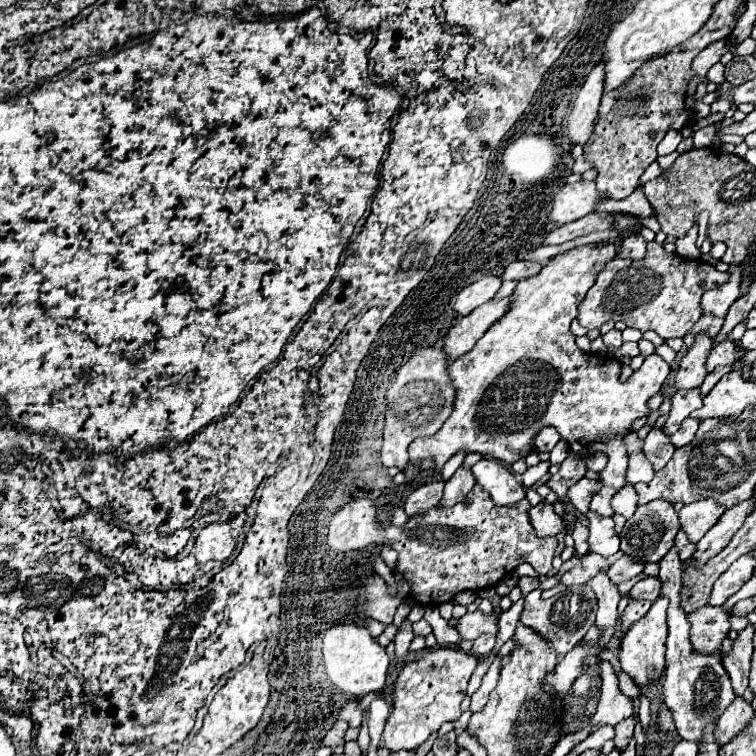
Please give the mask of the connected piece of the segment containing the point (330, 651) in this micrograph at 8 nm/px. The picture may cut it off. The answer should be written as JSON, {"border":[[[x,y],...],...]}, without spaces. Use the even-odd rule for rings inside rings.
{"border":[[[355,623],[333,625],[323,635],[321,653],[323,653],[323,663],[327,665],[323,669],[327,671],[329,681],[341,693],[349,695],[349,699],[367,695],[371,691],[379,693],[383,689],[385,677],[387,677],[387,667],[389,667],[389,657],[387,657],[385,649],[369,635],[365,625],[355,625]],[[341,655],[343,655],[343,671],[341,671]]]}

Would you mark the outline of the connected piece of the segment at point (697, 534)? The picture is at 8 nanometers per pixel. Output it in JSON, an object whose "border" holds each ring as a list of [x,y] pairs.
{"border":[[[713,499],[689,503],[679,511],[681,529],[687,533],[687,539],[691,543],[697,543],[697,539],[701,539],[709,531],[709,527],[713,527],[713,523],[717,523],[717,519],[723,515],[723,511],[725,511],[725,507],[717,505]]]}

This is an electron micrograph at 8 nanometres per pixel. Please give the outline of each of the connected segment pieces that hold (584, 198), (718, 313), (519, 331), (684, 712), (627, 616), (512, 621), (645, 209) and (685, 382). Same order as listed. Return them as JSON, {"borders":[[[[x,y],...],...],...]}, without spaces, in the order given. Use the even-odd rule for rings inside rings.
{"borders":[[[[577,181],[577,183],[565,183],[561,191],[555,193],[555,199],[551,199],[549,217],[561,225],[573,221],[573,217],[579,219],[583,211],[591,213],[595,207],[595,201],[601,199],[601,195],[595,189],[595,181]]],[[[731,265],[729,267],[729,281],[725,285],[721,285],[719,289],[711,289],[703,295],[701,299],[701,307],[703,307],[703,313],[709,313],[713,317],[725,317],[727,315],[727,309],[729,305],[741,295],[739,287],[741,287],[741,273],[737,269],[737,265]]],[[[613,241],[581,245],[551,257],[537,275],[517,283],[511,295],[513,307],[489,327],[469,353],[449,363],[449,377],[457,389],[453,413],[435,435],[409,445],[409,467],[403,471],[409,483],[417,483],[423,475],[439,475],[445,461],[457,451],[479,453],[511,465],[529,455],[531,441],[543,427],[553,425],[576,454],[589,456],[590,449],[591,454],[597,449],[609,457],[605,471],[599,474],[604,485],[618,490],[625,485],[623,437],[631,431],[631,421],[649,415],[647,401],[659,393],[669,365],[653,353],[621,383],[621,365],[615,357],[583,353],[569,333],[569,325],[579,313],[577,307],[605,263],[615,257]],[[423,459],[431,459],[433,467],[423,469]]],[[[673,547],[661,561],[659,561],[661,569],[659,569],[659,579],[661,579],[661,597],[667,597],[669,609],[667,609],[667,625],[669,625],[669,635],[667,635],[667,667],[665,667],[665,681],[663,681],[663,695],[665,695],[665,705],[673,711],[677,729],[681,739],[689,739],[695,743],[701,743],[701,735],[705,731],[705,727],[709,723],[715,723],[721,713],[725,711],[725,707],[729,707],[729,703],[735,699],[733,695],[733,687],[729,683],[729,675],[721,663],[719,655],[697,655],[691,649],[689,643],[689,621],[685,617],[685,613],[681,611],[681,561],[679,561],[679,553],[677,547]]],[[[629,599],[629,605],[623,611],[623,615],[621,615],[621,621],[623,621],[621,631],[625,633],[629,629],[629,625],[633,625],[635,621],[639,621],[649,611],[651,605],[653,605],[653,601],[647,601],[647,599]]],[[[521,595],[521,599],[517,603],[513,603],[507,611],[501,613],[499,617],[499,633],[497,633],[497,643],[495,643],[495,649],[499,649],[505,641],[509,641],[513,637],[513,631],[515,631],[515,625],[519,623],[519,615],[523,611],[523,601],[525,597]]],[[[641,185],[635,189],[633,195],[629,195],[623,201],[611,201],[611,199],[603,199],[597,207],[597,213],[633,213],[637,217],[649,217],[653,215],[653,207],[649,205]]],[[[699,333],[695,337],[695,345],[679,363],[679,371],[675,375],[675,389],[695,389],[703,383],[707,375],[705,359],[711,351],[711,343],[713,339],[707,333]]]]}

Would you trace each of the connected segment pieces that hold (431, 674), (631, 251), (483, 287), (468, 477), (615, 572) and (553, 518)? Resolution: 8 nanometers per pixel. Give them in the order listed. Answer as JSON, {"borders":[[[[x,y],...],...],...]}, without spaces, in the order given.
{"borders":[[[[433,647],[417,655],[417,659],[403,665],[395,681],[393,711],[381,735],[381,747],[389,751],[417,749],[441,723],[455,721],[461,715],[461,701],[467,693],[467,683],[477,667],[477,657],[457,647]]],[[[631,235],[631,237],[621,241],[619,257],[625,257],[625,259],[643,259],[645,257],[645,247],[647,247],[647,241],[641,235]]],[[[485,275],[485,277],[481,277],[479,281],[467,285],[467,287],[457,295],[457,299],[455,299],[455,305],[453,305],[455,313],[457,313],[459,317],[469,315],[469,313],[471,313],[473,309],[477,309],[479,305],[491,301],[493,295],[499,291],[499,287],[501,287],[501,279],[499,279],[499,277],[493,277],[493,275]]],[[[457,469],[455,475],[445,481],[445,491],[443,491],[443,497],[439,501],[439,507],[441,509],[447,509],[447,507],[453,507],[455,503],[463,501],[467,497],[467,493],[473,489],[475,481],[473,481],[473,475],[469,469]]],[[[623,555],[619,561],[615,561],[609,569],[607,569],[607,575],[609,579],[615,583],[615,585],[621,585],[629,579],[633,579],[635,575],[639,575],[643,571],[643,563],[635,561],[635,559],[629,559],[627,555]]],[[[541,501],[539,505],[531,507],[529,517],[531,517],[531,525],[539,537],[557,537],[565,529],[563,517],[557,515],[553,505],[547,501]]]]}

